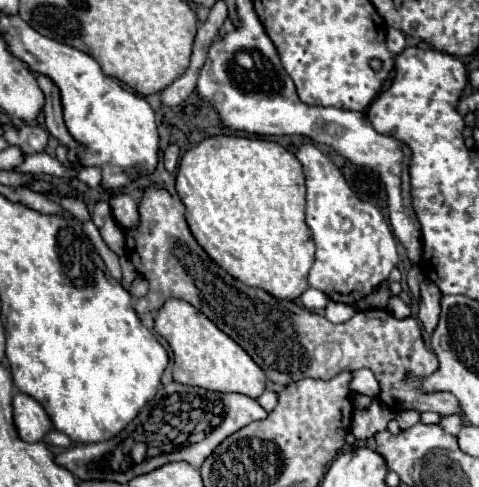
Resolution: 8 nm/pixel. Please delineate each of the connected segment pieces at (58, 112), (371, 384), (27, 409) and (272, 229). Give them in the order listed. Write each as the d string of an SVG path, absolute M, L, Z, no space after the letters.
M37 74L37 82L39 82L39 88L43 90L43 94L45 94L45 98L47 98L45 110L43 110L47 130L49 130L61 144L67 144L67 146L69 146L69 158L73 160L73 158L79 154L79 144L71 138L71 134L69 134L67 128L65 128L59 88L55 86L53 80L49 80L49 78L43 76L43 74Z
M363 368L363 370L355 370L351 372L353 380L349 382L349 390L353 394L367 394L371 398L377 398L379 396L379 382L375 380L373 372Z
M15 392L13 396L13 424L17 436L25 442L39 442L51 430L51 420L43 406L23 392Z
M213 136L213 138L205 138L195 148L185 152L183 166L179 164L175 188L177 188L179 198L183 200L183 204L187 208L187 224L189 224L195 240L233 278L241 280L247 286L261 288L261 290L265 290L271 296L281 298L281 300L297 300L309 288L307 286L307 274L309 274L309 268L313 266L313 260L315 260L315 242L313 242L311 230L305 224L305 178L303 178L301 162L291 152L287 152L283 146L279 146L277 142L271 142L271 140L263 140L263 138L241 138L241 136Z

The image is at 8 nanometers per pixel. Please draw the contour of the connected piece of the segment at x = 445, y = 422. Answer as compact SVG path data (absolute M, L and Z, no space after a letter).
M445 416L445 418L439 420L439 426L441 426L447 434L457 436L459 430L461 430L461 426L463 426L463 418L461 418L461 416Z

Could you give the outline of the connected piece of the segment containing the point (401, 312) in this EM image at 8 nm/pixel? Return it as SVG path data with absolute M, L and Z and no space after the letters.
M391 298L387 304L387 310L395 316L395 318L407 318L411 314L409 306L401 300L401 298Z

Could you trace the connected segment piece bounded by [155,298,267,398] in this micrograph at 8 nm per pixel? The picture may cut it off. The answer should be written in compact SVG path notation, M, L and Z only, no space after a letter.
M169 298L155 318L155 332L163 336L173 350L173 380L179 384L209 388L213 392L237 392L259 398L265 392L265 372L249 358L249 354L223 334L207 316L189 302Z

